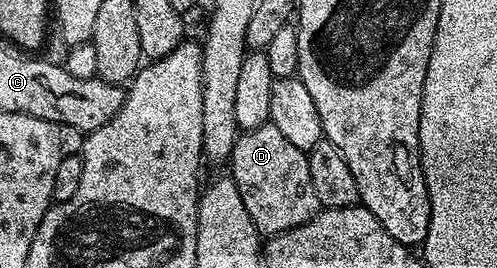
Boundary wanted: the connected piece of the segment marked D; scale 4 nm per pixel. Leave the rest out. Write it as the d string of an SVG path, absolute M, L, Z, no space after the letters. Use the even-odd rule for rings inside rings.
M271 124L238 133L233 146L232 166L233 183L239 188L239 196L243 196L247 212L251 212L257 233L262 236L299 228L322 209L311 182L308 153L295 148L295 144L289 143L279 133L279 128Z

